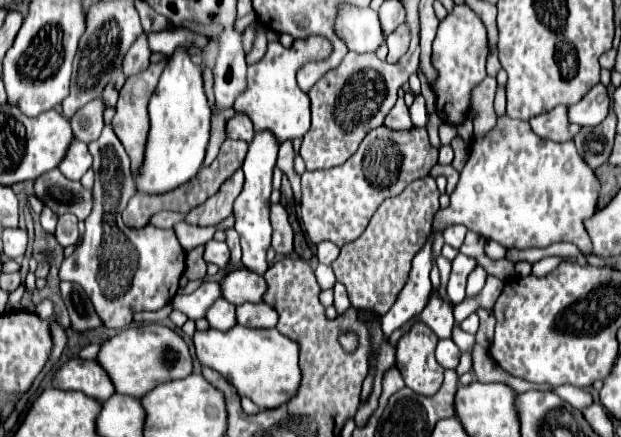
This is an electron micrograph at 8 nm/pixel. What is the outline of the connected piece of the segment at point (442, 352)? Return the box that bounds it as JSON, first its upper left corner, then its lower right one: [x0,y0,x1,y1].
[436,340,460,368]

